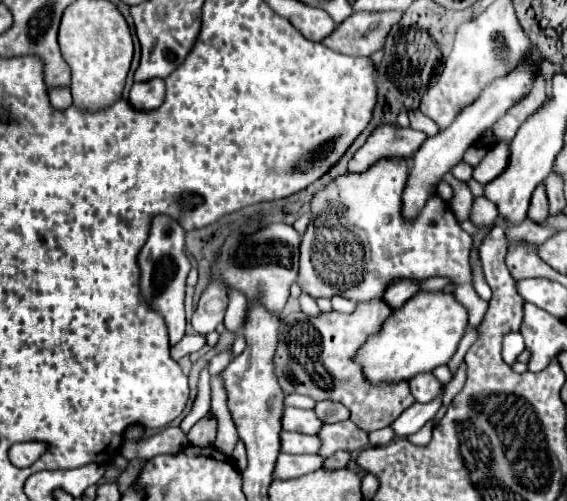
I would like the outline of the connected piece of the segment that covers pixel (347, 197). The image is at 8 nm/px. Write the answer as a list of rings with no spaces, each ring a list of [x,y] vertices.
[[[381,160],[379,164],[373,164],[363,174],[345,174],[331,184],[323,186],[313,202],[311,212],[313,220],[303,234],[301,242],[301,262],[299,262],[299,286],[305,294],[311,294],[311,298],[333,298],[343,296],[353,302],[369,302],[375,298],[381,298],[385,288],[391,282],[403,280],[403,278],[433,278],[433,276],[449,276],[457,288],[455,298],[469,310],[469,328],[475,328],[481,324],[487,302],[483,302],[471,284],[471,266],[469,266],[469,252],[471,252],[471,236],[459,226],[455,214],[449,210],[449,206],[439,198],[433,196],[431,202],[427,202],[427,208],[423,208],[419,220],[415,224],[407,224],[401,216],[401,194],[403,184],[407,180],[407,160]]]

